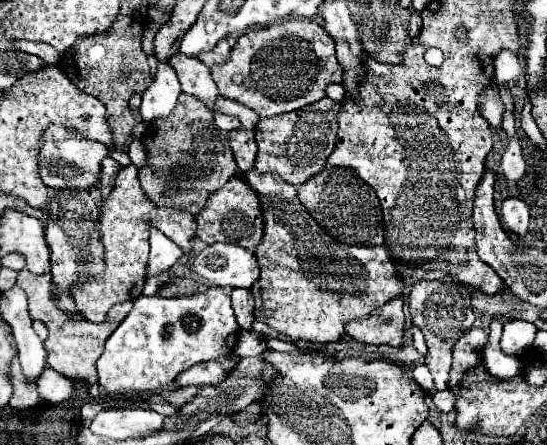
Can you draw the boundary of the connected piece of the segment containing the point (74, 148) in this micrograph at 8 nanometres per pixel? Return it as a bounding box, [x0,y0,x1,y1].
[39,125,107,189]

